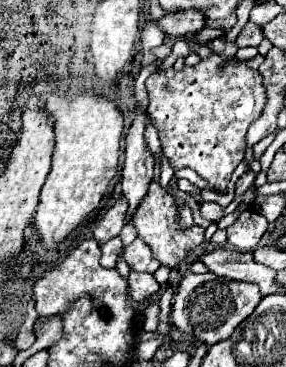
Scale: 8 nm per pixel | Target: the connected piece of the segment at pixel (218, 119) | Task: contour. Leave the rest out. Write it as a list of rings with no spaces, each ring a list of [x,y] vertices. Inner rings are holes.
[[[211,53],[193,67],[185,67],[173,79],[153,73],[145,87],[149,93],[147,115],[157,127],[163,151],[155,155],[155,161],[165,157],[173,169],[191,167],[211,187],[225,191],[235,165],[243,159],[247,129],[261,115],[267,101],[261,81],[263,77],[249,69],[245,61],[229,61],[219,53]]]

